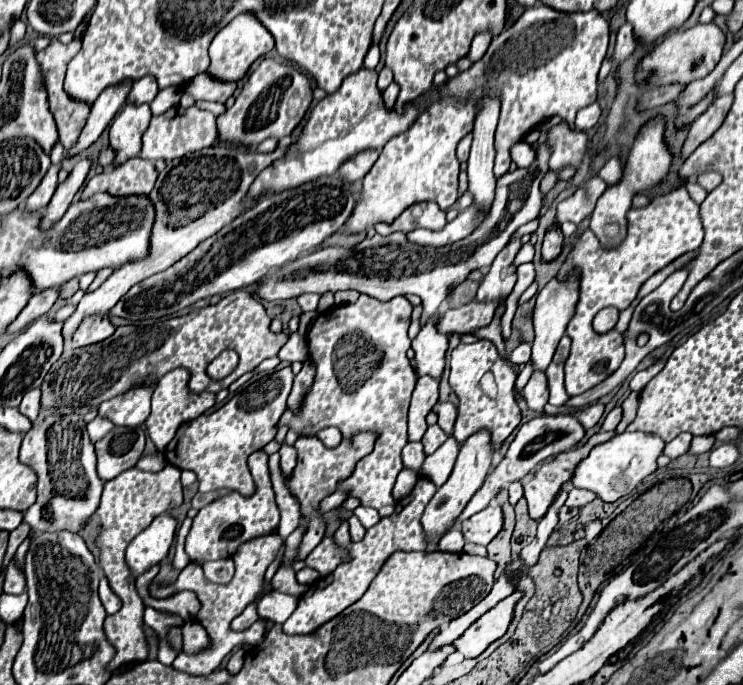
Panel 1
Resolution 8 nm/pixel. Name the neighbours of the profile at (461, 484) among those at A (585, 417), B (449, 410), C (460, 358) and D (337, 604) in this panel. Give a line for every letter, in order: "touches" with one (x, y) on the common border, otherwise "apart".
A: apart
B: apart
C: touches (476, 433)
D: touches (420, 520)

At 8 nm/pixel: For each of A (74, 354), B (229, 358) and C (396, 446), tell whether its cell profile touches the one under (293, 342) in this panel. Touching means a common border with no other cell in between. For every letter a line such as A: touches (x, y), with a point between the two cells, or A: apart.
A: touches (283, 345)
B: apart
C: touches (307, 347)

